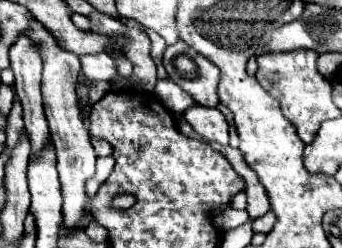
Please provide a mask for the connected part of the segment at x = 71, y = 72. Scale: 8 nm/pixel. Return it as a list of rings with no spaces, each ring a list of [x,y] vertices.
[[[35,20],[31,22],[31,28],[25,32],[29,38],[41,44],[41,56],[43,56],[43,82],[41,82],[41,92],[43,92],[43,106],[45,106],[45,116],[49,122],[49,132],[57,148],[57,170],[61,178],[61,192],[63,192],[63,226],[67,230],[81,230],[77,224],[83,220],[83,210],[87,202],[87,192],[85,184],[87,180],[95,174],[95,148],[89,140],[89,132],[83,124],[79,106],[77,106],[77,94],[75,94],[75,78],[81,70],[79,58],[67,50],[63,50],[55,38],[43,26]]]

